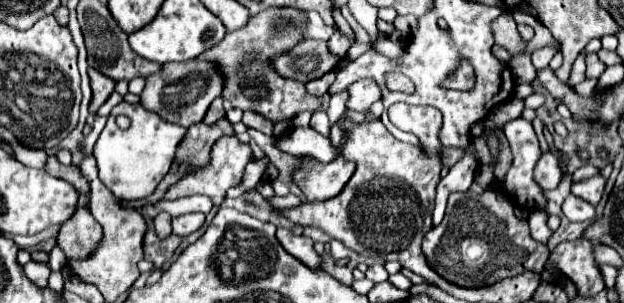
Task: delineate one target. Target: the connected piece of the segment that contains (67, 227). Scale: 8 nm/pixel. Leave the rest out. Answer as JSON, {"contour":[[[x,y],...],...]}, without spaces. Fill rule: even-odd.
{"contour":[[[78,207],[76,213],[62,223],[58,233],[58,247],[70,257],[86,257],[94,245],[98,245],[98,237],[102,237],[102,229],[98,221],[94,221],[90,209]]]}

